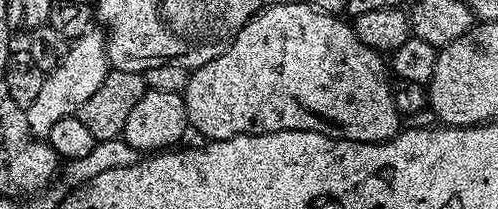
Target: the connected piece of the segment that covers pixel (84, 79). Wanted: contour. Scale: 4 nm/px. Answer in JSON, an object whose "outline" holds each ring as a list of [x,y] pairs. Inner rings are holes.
{"outline":[[[91,29],[85,31],[79,39],[73,40],[67,46],[64,61],[55,71],[46,75],[44,85],[40,85],[40,94],[30,107],[25,108],[26,119],[30,122],[30,132],[35,137],[49,137],[52,125],[61,121],[63,117],[77,115],[78,111],[104,85],[104,77],[110,70],[110,58],[106,56],[106,37],[101,30]]]}

